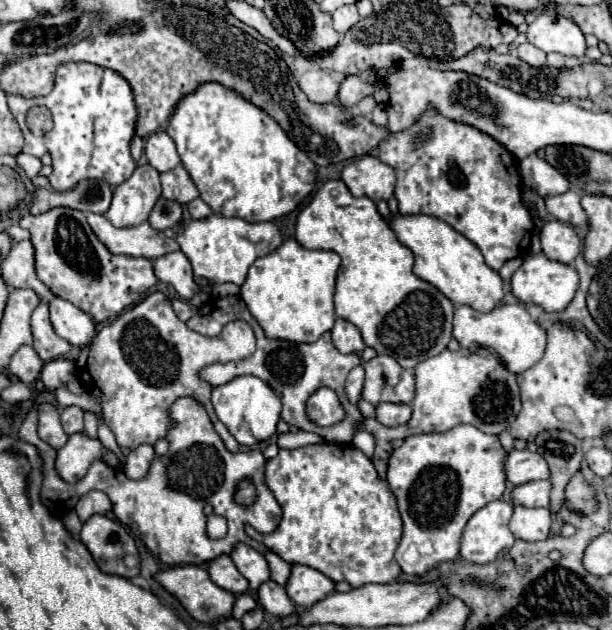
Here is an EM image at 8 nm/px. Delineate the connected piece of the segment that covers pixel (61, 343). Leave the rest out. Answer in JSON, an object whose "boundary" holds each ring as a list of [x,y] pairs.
{"boundary":[[[41,302],[33,316],[31,316],[31,328],[33,328],[33,350],[39,354],[39,358],[43,362],[49,362],[49,360],[55,360],[59,356],[65,356],[71,346],[67,344],[67,340],[59,338],[49,322],[49,316],[47,316],[47,304]]]}

